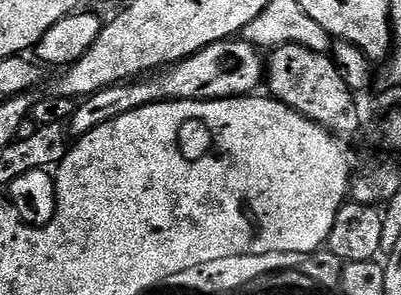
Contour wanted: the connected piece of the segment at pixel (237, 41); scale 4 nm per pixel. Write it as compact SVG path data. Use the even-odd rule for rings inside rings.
M241 37L216 39L214 43L201 47L185 59L166 66L160 73L116 83L113 87L104 87L102 91L82 98L71 112L74 136L91 133L99 125L115 117L123 117L123 113L131 113L152 103L164 103L167 99L231 99L256 92L260 83L262 86L262 52Z

